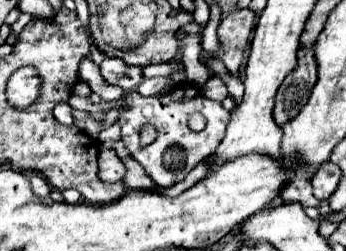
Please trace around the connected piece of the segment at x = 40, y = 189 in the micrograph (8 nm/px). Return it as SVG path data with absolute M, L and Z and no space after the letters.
M33 175L33 177L31 177L31 185L33 185L33 193L35 193L37 197L41 197L41 199L51 193L51 187L47 185L47 181L45 181L41 175Z

